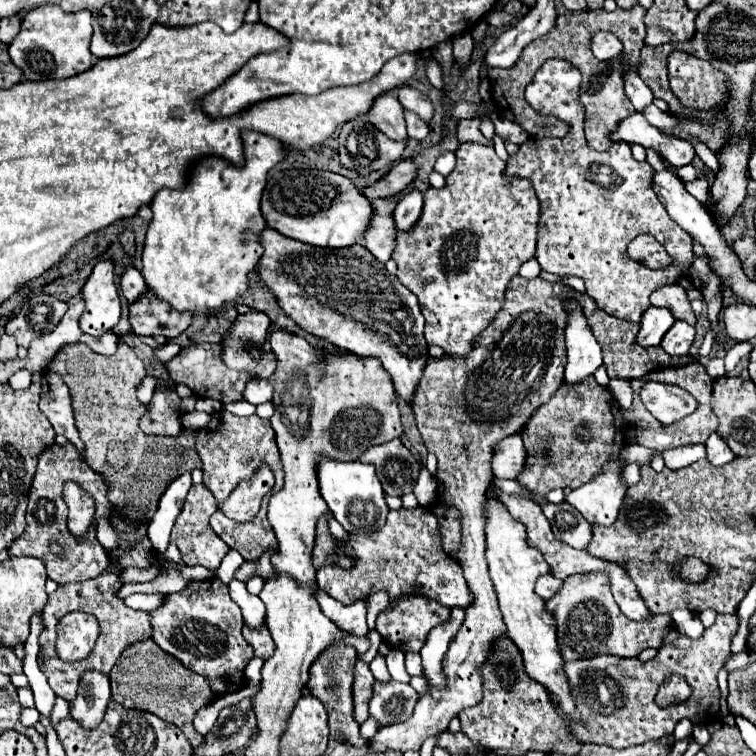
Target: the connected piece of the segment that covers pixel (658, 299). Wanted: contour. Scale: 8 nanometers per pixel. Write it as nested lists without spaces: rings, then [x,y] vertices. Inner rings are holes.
[[[680,284],[662,286],[660,290],[656,290],[650,296],[650,302],[652,302],[652,306],[668,308],[676,320],[684,320],[684,322],[688,322],[692,326],[696,324],[696,314],[694,314],[694,310],[690,306],[686,290]]]

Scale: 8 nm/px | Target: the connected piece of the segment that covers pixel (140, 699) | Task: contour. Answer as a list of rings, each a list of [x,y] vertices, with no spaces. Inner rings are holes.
[[[144,640],[128,646],[116,660],[116,666],[112,666],[110,670],[110,686],[114,702],[120,702],[124,708],[152,712],[158,718],[176,724],[188,736],[192,748],[202,744],[202,736],[196,734],[192,718],[196,710],[200,710],[214,696],[210,682],[208,678],[188,670],[180,660],[172,658],[168,652],[160,650],[156,642]]]

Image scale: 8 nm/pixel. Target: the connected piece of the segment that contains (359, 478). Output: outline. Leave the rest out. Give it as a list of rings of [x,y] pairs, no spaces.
[[[320,458],[316,466],[316,476],[320,482],[320,496],[344,530],[374,530],[386,522],[388,506],[384,504],[384,490],[380,486],[380,480],[376,478],[372,464],[362,464],[358,460],[340,462],[332,458]]]

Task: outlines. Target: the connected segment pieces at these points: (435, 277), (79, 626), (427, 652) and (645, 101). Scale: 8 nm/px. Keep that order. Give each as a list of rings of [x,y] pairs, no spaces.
[[[464,142],[454,154],[456,168],[446,176],[444,188],[428,188],[424,192],[420,222],[408,234],[398,234],[392,258],[398,264],[396,278],[418,296],[422,316],[426,318],[426,342],[444,348],[446,354],[466,356],[474,346],[474,338],[492,322],[504,304],[510,278],[518,274],[526,260],[534,258],[540,202],[528,180],[504,176],[506,162],[498,158],[494,146]]]
[[[70,612],[58,622],[56,652],[62,660],[86,658],[98,638],[98,622],[84,612]]]
[[[452,608],[450,610],[450,620],[440,624],[440,626],[436,626],[432,630],[432,634],[428,634],[426,644],[420,650],[424,676],[434,686],[444,686],[446,684],[446,676],[442,672],[442,658],[444,658],[444,654],[448,650],[450,640],[460,630],[462,620],[464,620],[464,610],[462,608]]]
[[[630,66],[624,68],[624,86],[626,86],[626,94],[630,98],[630,102],[634,104],[634,108],[640,112],[642,108],[646,108],[648,104],[652,104],[652,92],[650,88],[642,82],[642,78],[638,76],[636,70],[632,70]]]

